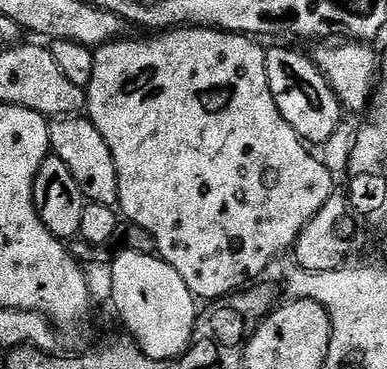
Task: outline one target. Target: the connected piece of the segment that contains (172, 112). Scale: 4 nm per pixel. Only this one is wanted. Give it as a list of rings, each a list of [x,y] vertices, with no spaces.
[[[181,27],[163,33],[153,34],[150,39],[128,39],[129,37],[121,37],[113,39],[110,43],[103,43],[94,51],[94,77],[90,77],[90,85],[86,89],[86,115],[92,120],[92,123],[98,129],[98,133],[102,133],[102,137],[106,141],[106,145],[110,145],[110,153],[114,157],[114,169],[118,173],[118,211],[121,211],[130,222],[136,227],[141,227],[150,238],[156,242],[154,247],[155,254],[165,259],[174,269],[178,269],[178,277],[182,277],[182,281],[186,281],[186,285],[190,289],[190,293],[196,296],[200,301],[211,301],[214,299],[222,299],[225,295],[235,295],[237,291],[249,286],[250,281],[256,281],[261,278],[260,275],[283,251],[291,252],[296,246],[296,241],[300,234],[303,233],[304,227],[315,216],[322,205],[332,195],[334,190],[334,175],[328,171],[327,165],[319,158],[316,159],[311,155],[309,148],[303,139],[298,137],[298,133],[294,133],[294,129],[290,129],[290,125],[286,125],[286,117],[282,117],[282,113],[278,113],[278,105],[274,105],[274,93],[270,93],[270,81],[266,77],[266,57],[267,50],[262,46],[259,47],[255,38],[238,35],[234,31],[217,31],[215,27]]]

